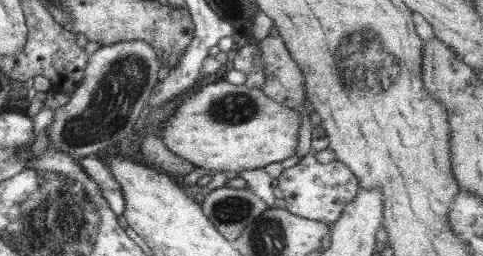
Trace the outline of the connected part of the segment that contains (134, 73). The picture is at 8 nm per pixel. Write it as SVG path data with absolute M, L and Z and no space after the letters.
M139 40L110 44L89 56L83 81L69 101L55 110L54 121L46 129L51 139L50 148L60 149L75 158L95 156L100 150L113 148L119 141L127 141L141 110L149 102L153 88L159 83L158 70L161 64L150 44Z

